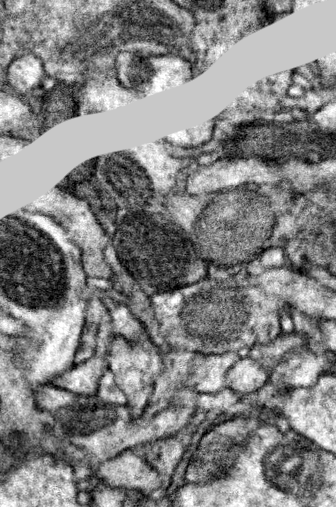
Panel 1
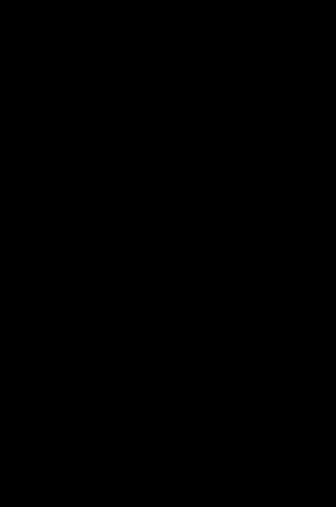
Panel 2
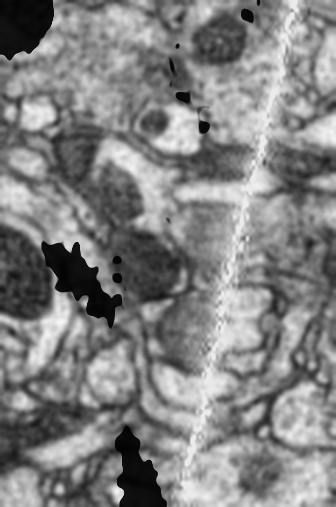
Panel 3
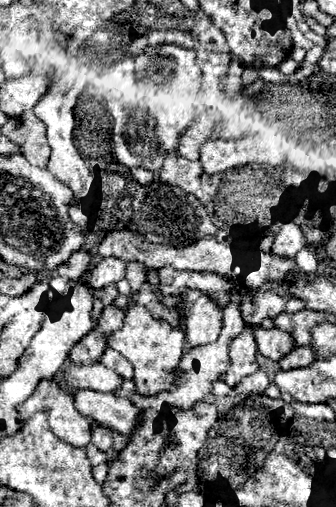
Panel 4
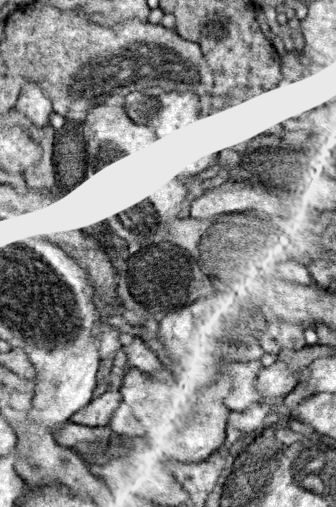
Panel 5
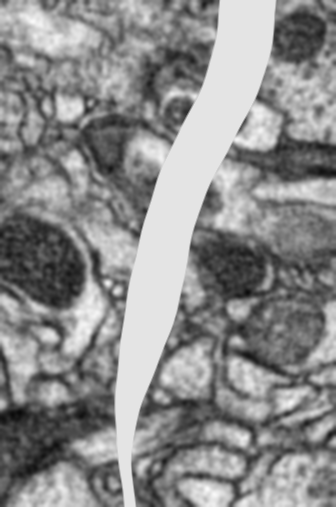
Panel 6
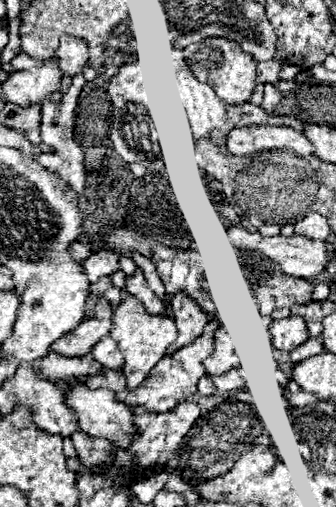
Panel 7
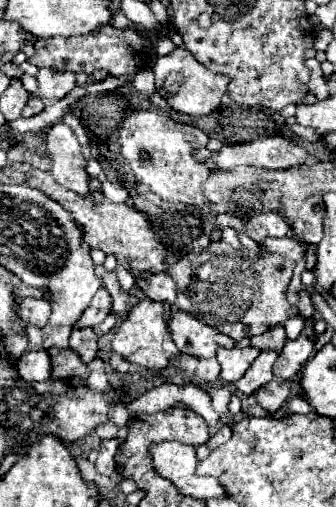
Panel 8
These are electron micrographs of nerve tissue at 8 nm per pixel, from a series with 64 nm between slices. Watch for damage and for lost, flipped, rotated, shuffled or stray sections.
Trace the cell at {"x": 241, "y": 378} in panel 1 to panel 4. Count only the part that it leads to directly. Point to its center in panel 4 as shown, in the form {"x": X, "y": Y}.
{"x": 276, "y": 344}

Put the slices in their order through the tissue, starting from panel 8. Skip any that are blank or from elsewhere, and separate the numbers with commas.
8, 6, 3, 1, 5, 7, 4

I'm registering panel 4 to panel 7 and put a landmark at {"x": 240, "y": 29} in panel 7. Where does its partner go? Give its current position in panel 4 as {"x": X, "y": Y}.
{"x": 189, "y": 40}

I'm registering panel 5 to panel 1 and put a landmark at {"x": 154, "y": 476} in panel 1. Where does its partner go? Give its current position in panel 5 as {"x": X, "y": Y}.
{"x": 186, "y": 497}

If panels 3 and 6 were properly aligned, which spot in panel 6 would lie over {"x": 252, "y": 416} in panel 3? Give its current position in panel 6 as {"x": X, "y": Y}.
{"x": 323, "y": 426}

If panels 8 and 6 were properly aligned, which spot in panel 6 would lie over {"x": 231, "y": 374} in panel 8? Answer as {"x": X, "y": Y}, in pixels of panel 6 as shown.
{"x": 278, "y": 411}

